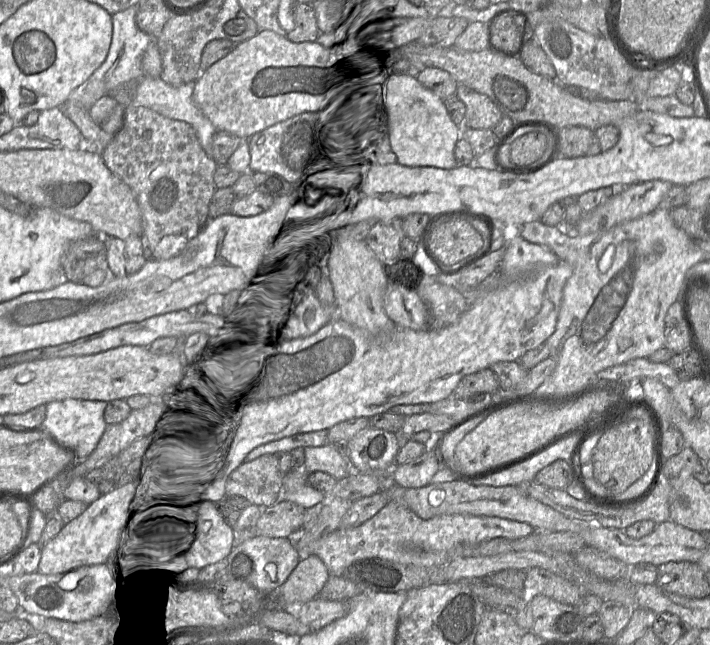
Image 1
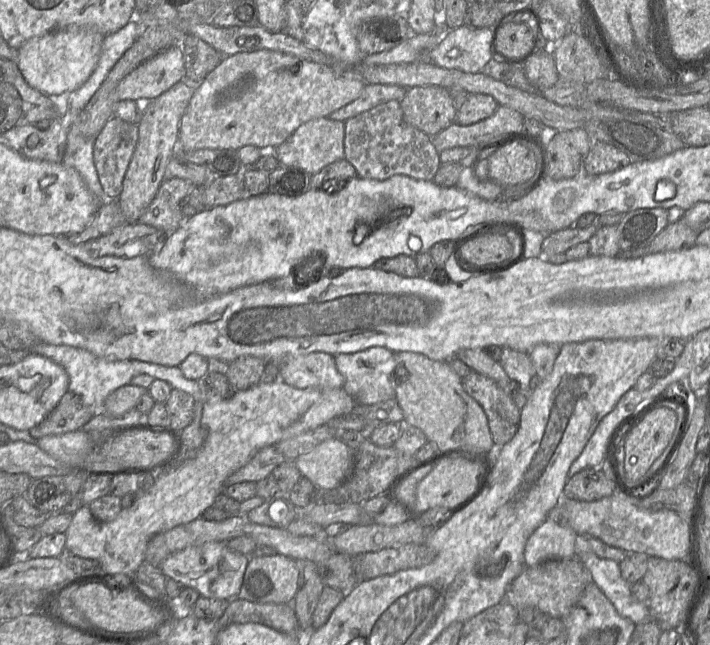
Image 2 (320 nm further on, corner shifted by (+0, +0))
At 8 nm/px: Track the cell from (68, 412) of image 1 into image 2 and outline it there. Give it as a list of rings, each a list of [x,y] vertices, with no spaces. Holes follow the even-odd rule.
[[[40,342],[29,349],[30,353],[38,354],[57,363],[67,372],[69,377],[68,391],[84,399],[85,404],[95,414],[102,410],[103,404],[110,393],[118,388],[131,384],[131,380],[140,374],[148,374],[155,379],[166,381],[172,389],[187,392],[203,405],[207,398],[205,380],[191,380],[184,376],[179,366],[165,366],[141,360],[110,360],[91,352],[68,345],[52,345]]]

